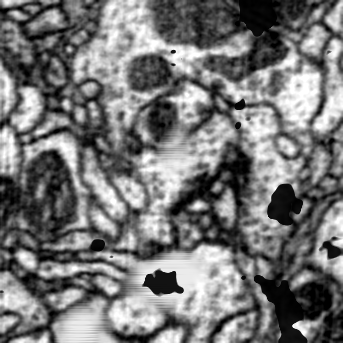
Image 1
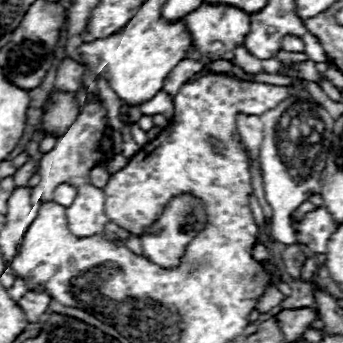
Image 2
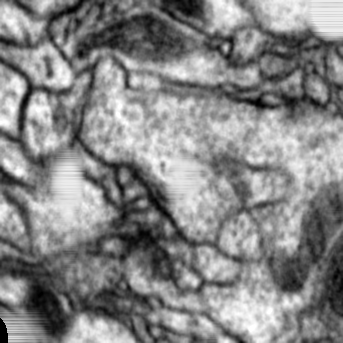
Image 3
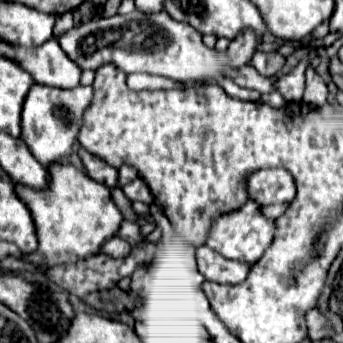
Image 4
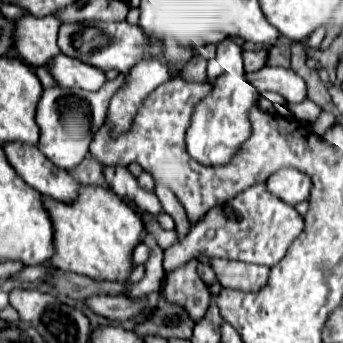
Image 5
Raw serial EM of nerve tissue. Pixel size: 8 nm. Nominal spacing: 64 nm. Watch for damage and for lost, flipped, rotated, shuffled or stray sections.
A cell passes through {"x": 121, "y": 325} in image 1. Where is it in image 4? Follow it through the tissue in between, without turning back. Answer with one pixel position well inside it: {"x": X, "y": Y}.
{"x": 51, "y": 119}

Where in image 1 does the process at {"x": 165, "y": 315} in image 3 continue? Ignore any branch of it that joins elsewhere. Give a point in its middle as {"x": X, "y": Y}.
{"x": 337, "y": 97}

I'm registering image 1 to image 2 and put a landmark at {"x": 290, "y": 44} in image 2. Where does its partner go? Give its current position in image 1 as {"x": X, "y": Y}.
{"x": 58, "y": 293}

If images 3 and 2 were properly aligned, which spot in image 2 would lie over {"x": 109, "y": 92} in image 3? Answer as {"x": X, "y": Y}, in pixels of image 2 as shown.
{"x": 243, "y": 98}

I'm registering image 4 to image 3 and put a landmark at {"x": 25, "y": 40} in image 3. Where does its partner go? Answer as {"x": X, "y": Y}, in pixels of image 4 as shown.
{"x": 29, "y": 39}

